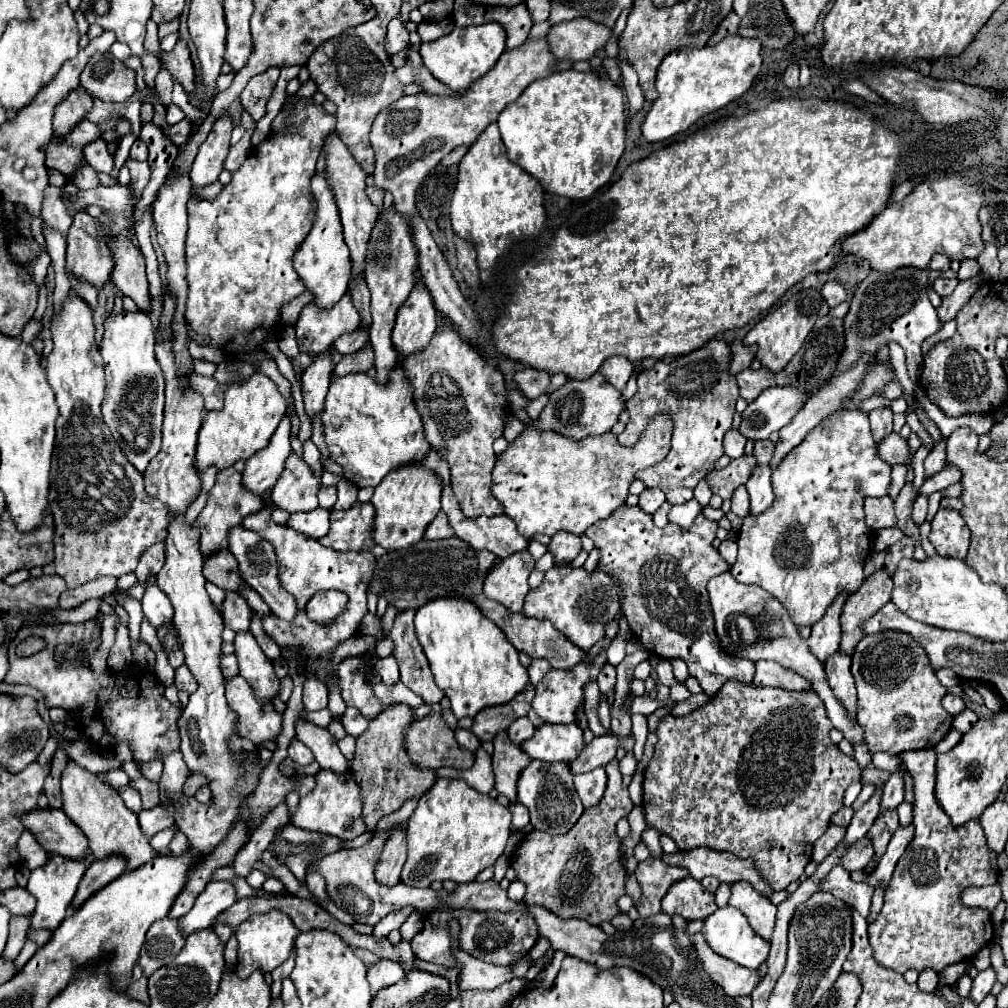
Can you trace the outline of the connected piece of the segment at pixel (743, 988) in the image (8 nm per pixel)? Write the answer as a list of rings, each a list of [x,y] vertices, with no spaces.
[[[697,933],[693,937],[693,945],[697,947],[699,959],[705,965],[705,971],[711,975],[711,979],[723,987],[723,991],[731,997],[737,995],[751,995],[751,991],[757,987],[757,983],[761,981],[759,973],[755,969],[745,969],[737,963],[733,963],[731,959],[725,959],[717,953],[713,953],[707,943],[703,941],[701,933]]]

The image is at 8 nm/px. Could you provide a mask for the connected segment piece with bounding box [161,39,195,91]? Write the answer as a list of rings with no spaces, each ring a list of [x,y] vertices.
[[[179,39],[171,53],[161,51],[161,59],[165,61],[167,71],[185,87],[185,91],[191,91],[193,89],[195,71],[193,71],[193,63],[189,59],[189,49],[187,49],[185,41]]]

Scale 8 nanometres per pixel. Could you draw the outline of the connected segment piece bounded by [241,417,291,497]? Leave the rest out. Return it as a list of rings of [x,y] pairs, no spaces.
[[[285,417],[269,439],[269,445],[261,449],[261,453],[255,453],[253,457],[249,457],[249,461],[245,461],[241,483],[245,489],[249,489],[249,493],[257,493],[257,497],[263,497],[277,483],[279,473],[283,471],[283,463],[291,453],[289,433],[291,425]]]

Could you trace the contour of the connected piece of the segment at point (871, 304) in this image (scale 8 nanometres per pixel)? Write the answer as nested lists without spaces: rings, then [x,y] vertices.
[[[871,269],[871,273],[857,285],[849,313],[845,315],[845,353],[841,353],[837,361],[837,369],[833,377],[825,377],[819,389],[823,389],[831,379],[839,377],[851,365],[855,365],[863,355],[877,355],[881,347],[891,341],[899,343],[907,355],[907,369],[911,381],[919,381],[921,373],[921,343],[941,329],[941,321],[937,317],[935,307],[927,297],[929,277],[925,269],[897,269],[893,273],[879,273]]]

